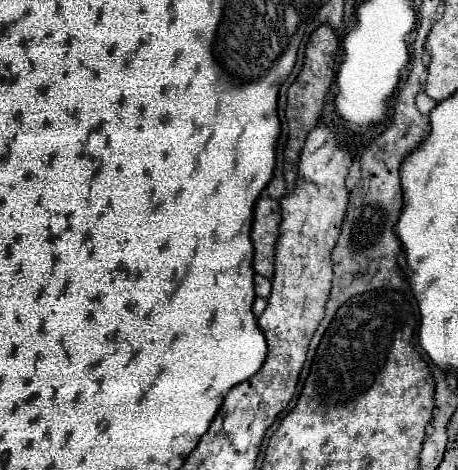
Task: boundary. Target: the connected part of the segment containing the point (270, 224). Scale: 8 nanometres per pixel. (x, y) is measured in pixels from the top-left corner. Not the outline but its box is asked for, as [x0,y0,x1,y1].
[251,196,281,278]

